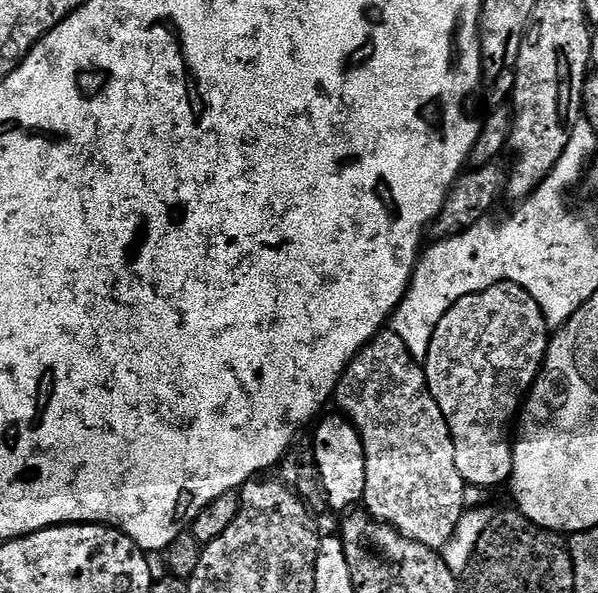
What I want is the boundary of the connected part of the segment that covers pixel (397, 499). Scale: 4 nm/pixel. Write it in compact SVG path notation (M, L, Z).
M381 330L346 366L346 370L336 387L334 404L341 408L337 409L354 425L362 440L362 446L366 454L366 490L364 491L362 504L367 515L371 516L373 520L379 520L381 524L387 524L389 528L396 529L407 540L413 540L433 550L443 550L446 542L450 542L450 538L454 534L454 528L458 526L458 522L464 517L466 511L464 490L466 485L462 474L458 474L458 462L454 462L454 442L450 438L446 418L442 418L442 410L438 410L428 385L424 383L424 369L421 361L414 359L410 354L410 350L406 350L406 342L402 342L402 338L398 338L398 334L394 334L390 330Z

